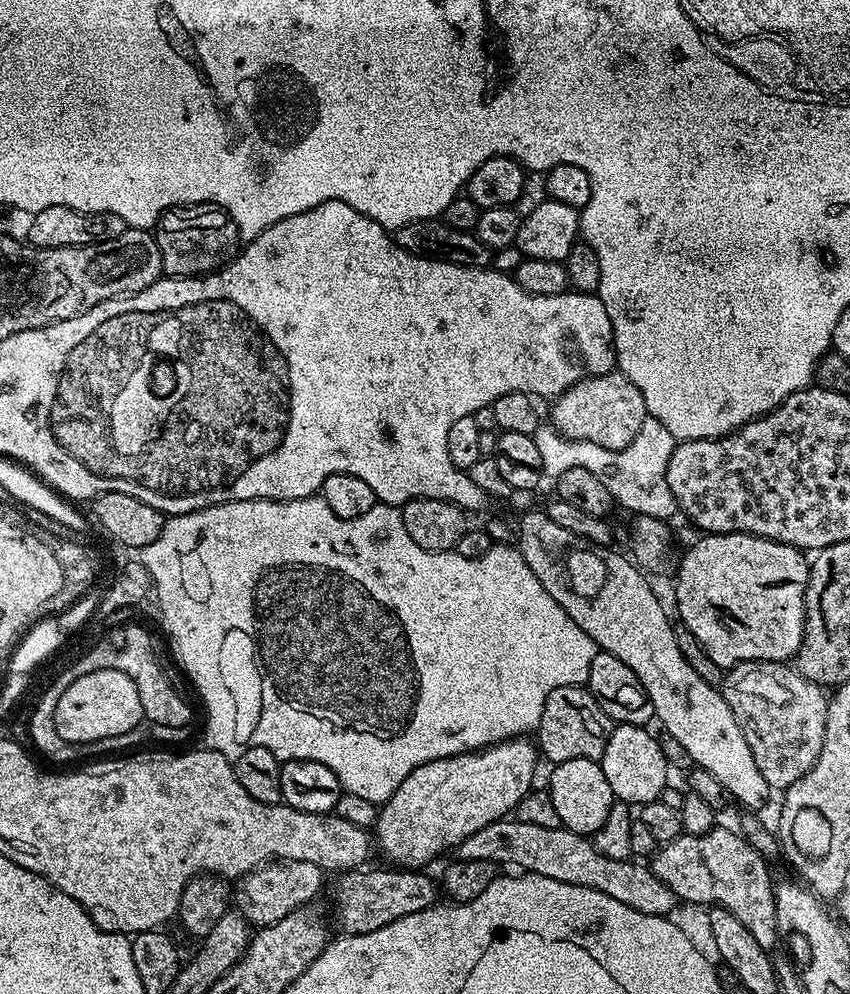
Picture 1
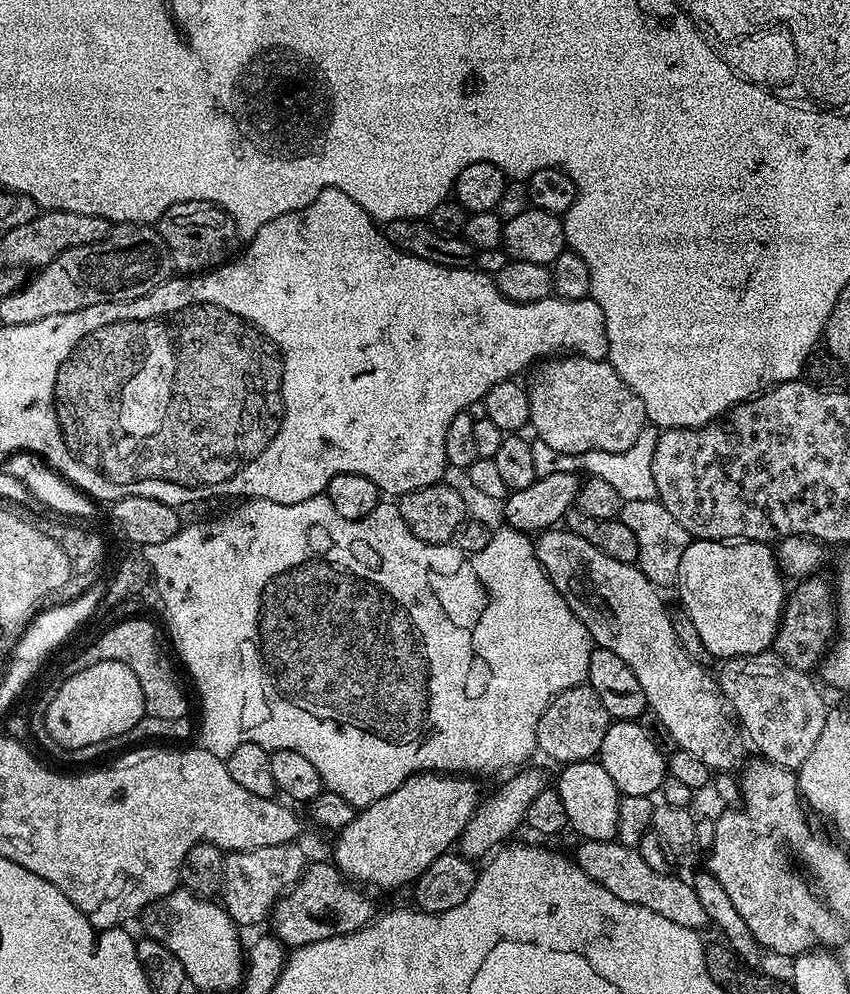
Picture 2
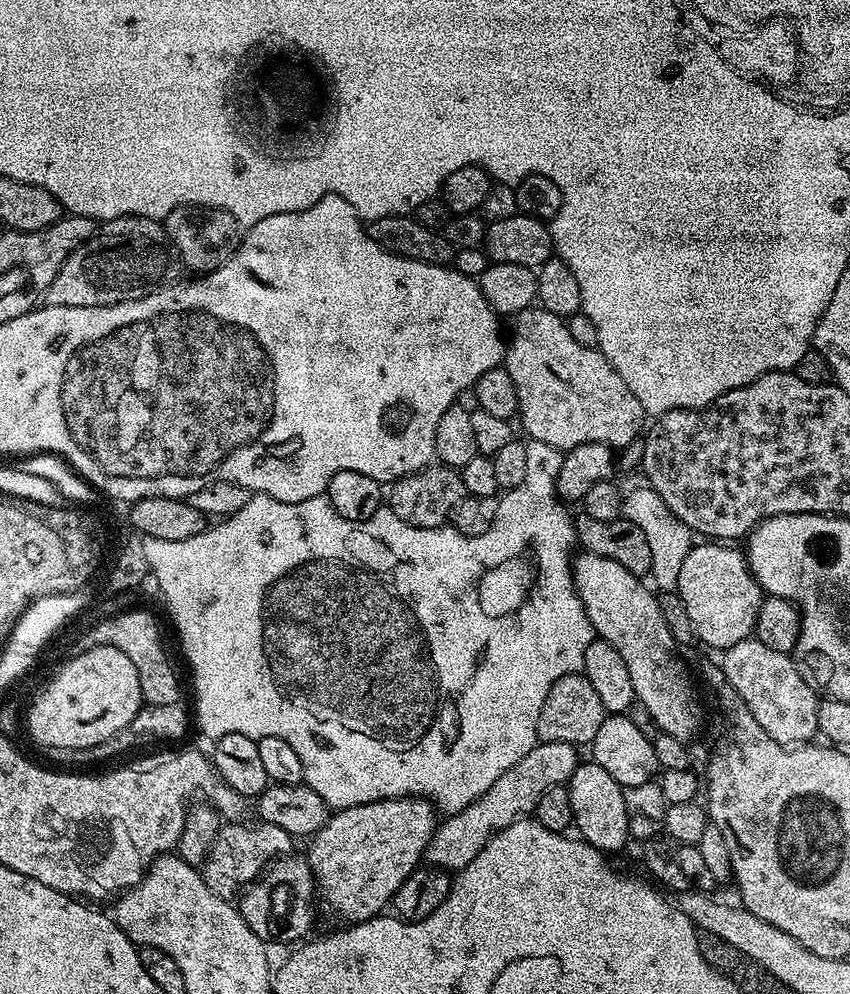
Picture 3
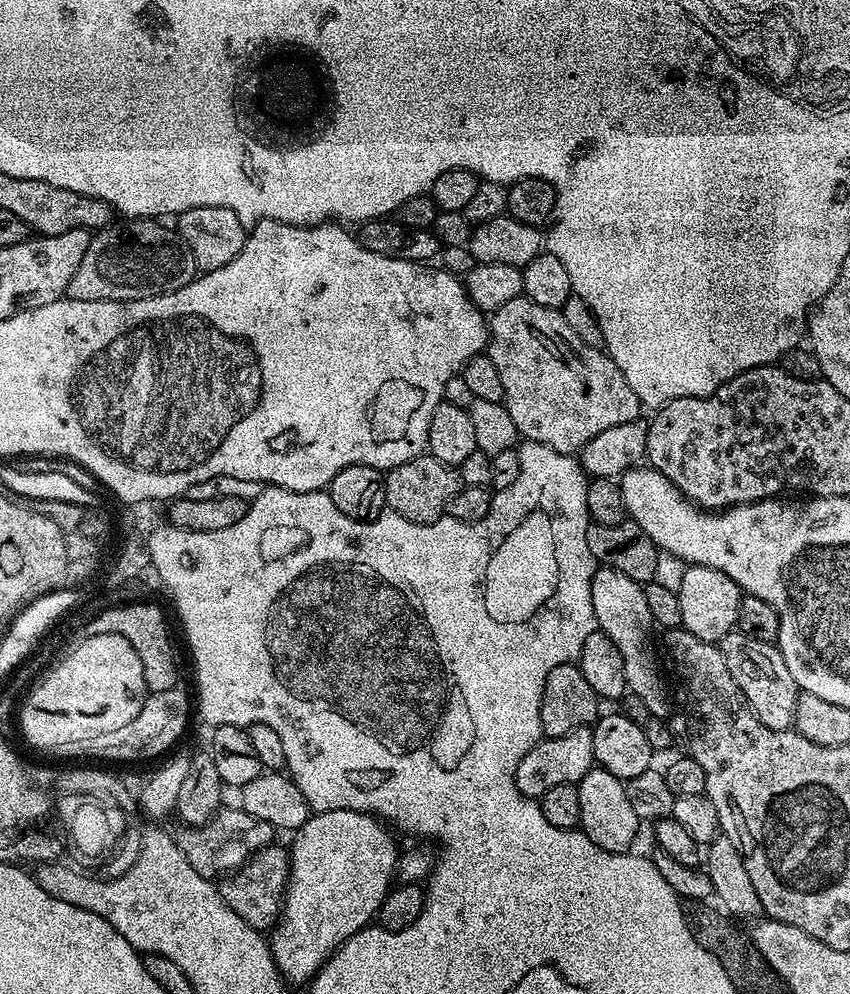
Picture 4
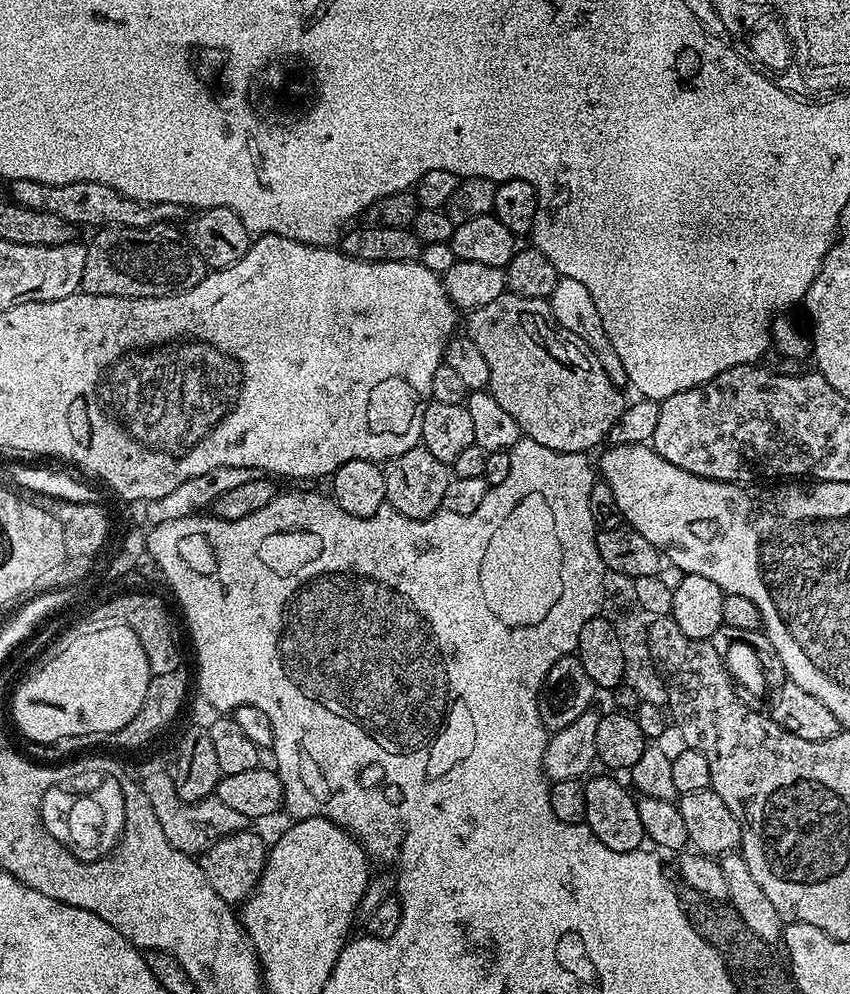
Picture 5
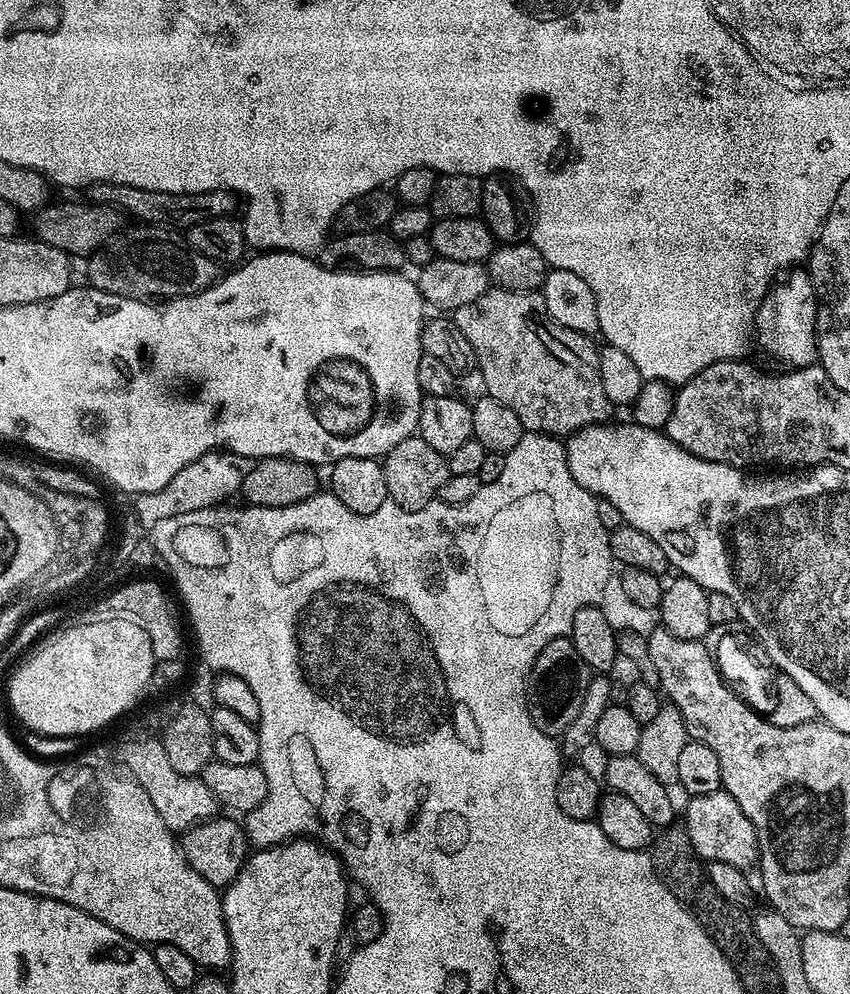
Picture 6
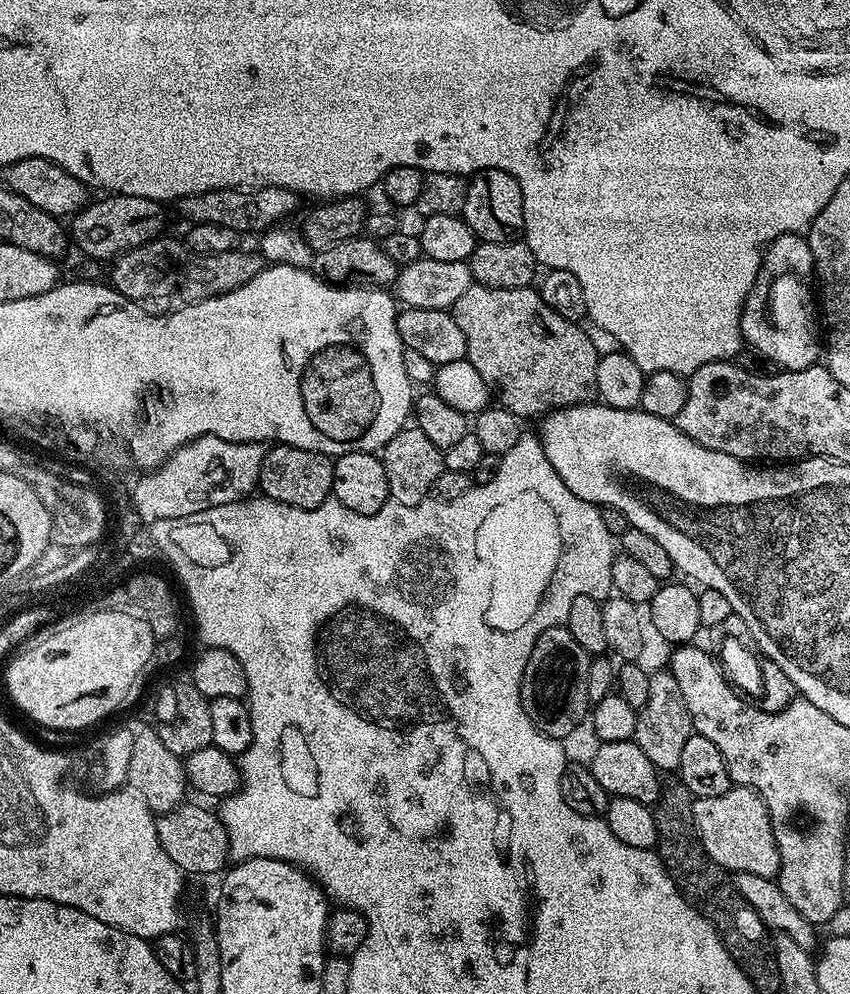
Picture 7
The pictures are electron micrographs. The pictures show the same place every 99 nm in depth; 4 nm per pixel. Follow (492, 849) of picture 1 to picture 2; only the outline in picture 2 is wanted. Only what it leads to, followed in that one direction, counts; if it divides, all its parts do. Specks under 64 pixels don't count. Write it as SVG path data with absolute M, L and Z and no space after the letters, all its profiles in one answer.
M615 839L584 840L577 846L574 859L587 876L610 890L614 898L622 898L622 902L646 906L646 910L654 910L654 914L662 914L662 918L670 918L670 922L678 922L678 926L700 930L708 924L706 910L702 910L691 883L687 879L679 880L676 874L658 874L658 870L646 866L637 849L622 846Z

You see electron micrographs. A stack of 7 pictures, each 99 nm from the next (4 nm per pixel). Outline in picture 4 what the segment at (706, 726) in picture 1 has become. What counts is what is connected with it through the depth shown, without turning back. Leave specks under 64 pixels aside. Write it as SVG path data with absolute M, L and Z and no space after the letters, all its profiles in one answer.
M597 567L592 577L592 601L596 627L604 632L622 650L622 666L626 666L628 691L638 694L646 702L651 715L656 718L667 717L668 692L664 689L664 676L660 673L660 664L652 653L652 631L654 625L650 606L646 606L646 594L643 587L626 574L613 568Z

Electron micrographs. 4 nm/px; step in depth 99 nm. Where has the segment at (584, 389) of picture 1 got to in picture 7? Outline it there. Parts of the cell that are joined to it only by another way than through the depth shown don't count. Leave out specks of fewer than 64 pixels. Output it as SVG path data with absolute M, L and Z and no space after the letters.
M472 283L454 302L450 310L454 322L462 334L466 334L467 360L482 374L484 383L498 399L499 407L509 408L521 418L543 417L557 408L569 408L571 404L586 404L596 396L596 375L600 356L594 350L587 331L579 328L572 320L567 320L563 311L546 306L535 287L502 290L487 288L485 284Z

